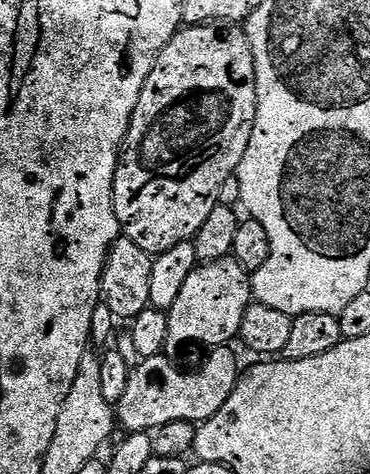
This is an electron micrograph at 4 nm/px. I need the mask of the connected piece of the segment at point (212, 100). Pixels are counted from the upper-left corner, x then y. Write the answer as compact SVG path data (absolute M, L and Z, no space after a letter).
M214 22L186 26L179 30L168 41L166 47L158 53L154 61L154 68L144 82L144 90L136 102L136 110L130 119L130 129L126 131L126 138L120 149L120 163L114 175L114 219L118 221L118 227L124 233L125 239L136 242L136 246L140 246L140 250L157 254L167 252L181 240L190 240L197 236L200 226L204 226L208 214L212 214L215 203L219 199L218 191L225 186L229 176L231 179L237 173L238 163L244 158L248 142L252 138L257 109L254 59L245 31L238 26L219 26Z

